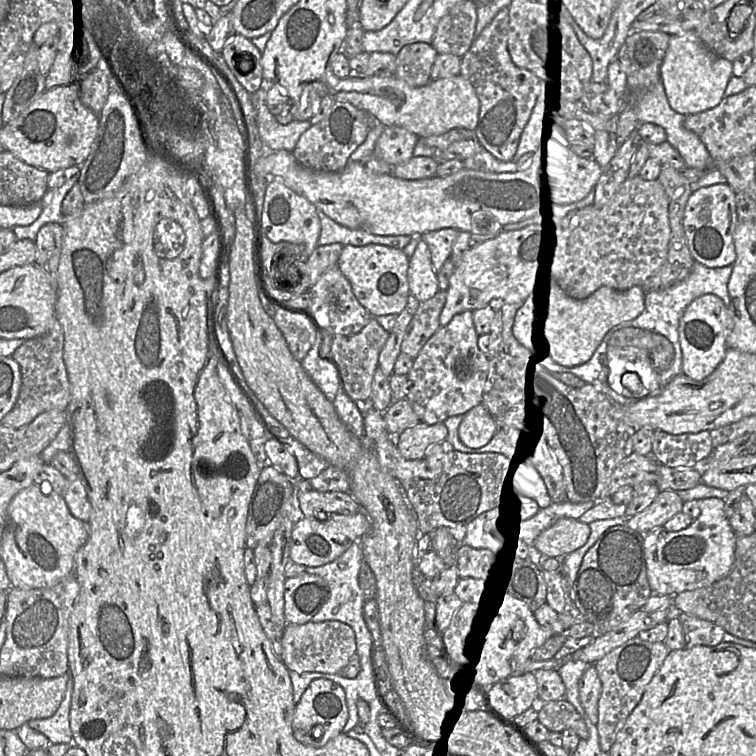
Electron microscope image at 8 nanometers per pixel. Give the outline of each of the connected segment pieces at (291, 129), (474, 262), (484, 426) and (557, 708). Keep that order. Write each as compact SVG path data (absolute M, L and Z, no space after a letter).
M263 79L263 86L255 92L252 102L257 110L257 123L260 137L267 151L287 150L292 152L300 136L312 125L310 120L294 119L287 125L281 125L267 108L267 84Z
M529 225L519 230L503 232L467 250L455 264L446 300L439 316L440 326L464 311L474 311L490 304L521 304L545 267L553 262L558 233L555 229Z
M479 404L462 414L457 428L458 439L466 448L480 448L493 435L493 426L494 419Z
M567 700L546 702L538 712L537 720L550 732L574 730L580 739L587 739L589 731L575 707Z

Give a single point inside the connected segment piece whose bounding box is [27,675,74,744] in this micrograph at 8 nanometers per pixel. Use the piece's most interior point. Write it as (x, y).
(56, 728)

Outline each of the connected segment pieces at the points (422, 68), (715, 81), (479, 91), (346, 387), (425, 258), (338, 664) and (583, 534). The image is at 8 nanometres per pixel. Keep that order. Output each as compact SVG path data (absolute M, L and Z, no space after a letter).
M413 43L404 46L396 57L395 77L412 87L427 85L438 53L431 44Z
M695 30L671 35L660 68L669 105L674 111L683 115L695 114L715 107L725 97L727 83L733 76L732 69L732 62L709 50Z
M502 9L500 12L497 13L497 15L491 21L491 23L489 25L487 25L482 30L480 35L474 39L470 49L461 58L460 74L459 74L460 76L462 76L463 78L465 78L466 80L469 81L469 83L473 87L473 90L474 90L474 92L479 100L479 104L480 104L478 123L477 123L476 129L474 130L474 138L468 138L468 139L476 139L478 141L478 143L482 146L483 149L485 149L487 152L489 152L497 160L502 161L502 162L512 161L512 159L516 153L518 144L519 144L521 133L522 133L526 123L528 122L529 117L532 112L532 109L535 105L538 89L542 89L541 86L538 84L537 79L531 73L529 73L528 71L519 69L512 62L511 57L508 52L508 49L507 49L508 31L509 31L508 10Z
M371 317L364 328L350 336L333 336L331 341L331 360L336 365L342 388L354 402L363 401L371 396L373 376L378 368L379 353L385 345L389 331Z
M422 240L409 258L407 277L410 294L419 302L432 298L440 290L429 248Z
M309 621L305 624L287 624L278 649L278 656L289 671L297 673L322 672L341 674L351 656L356 654L353 629L340 621Z
M561 518L540 534L537 539L537 547L546 556L563 560L567 554L577 550L587 542L590 532L589 524L574 518Z

